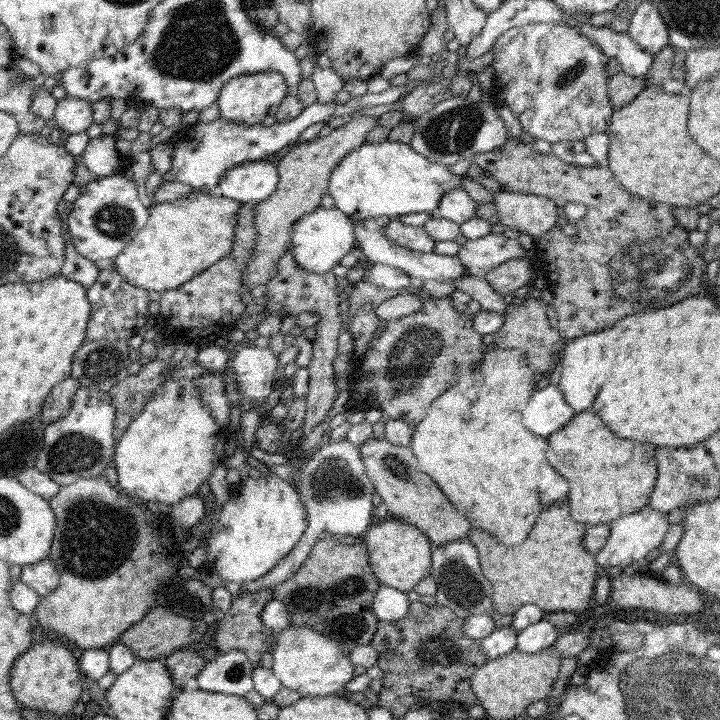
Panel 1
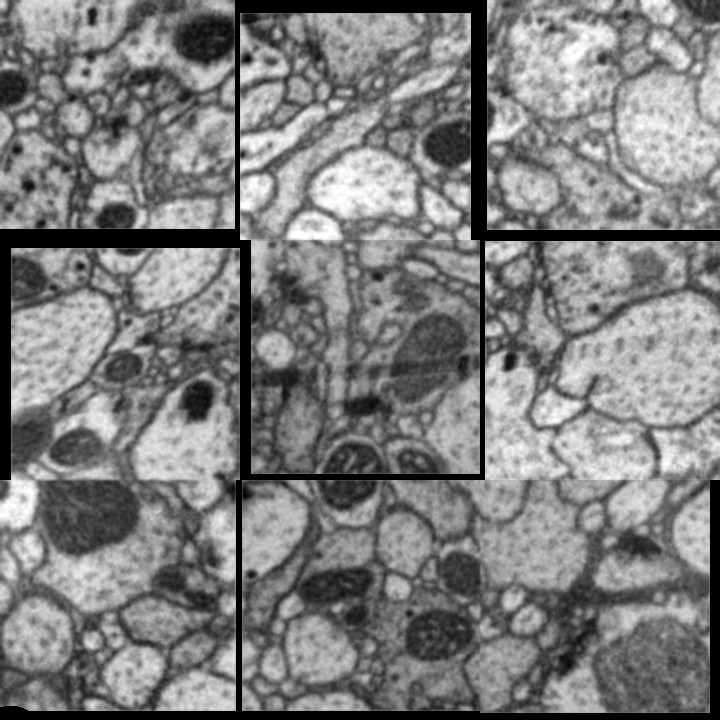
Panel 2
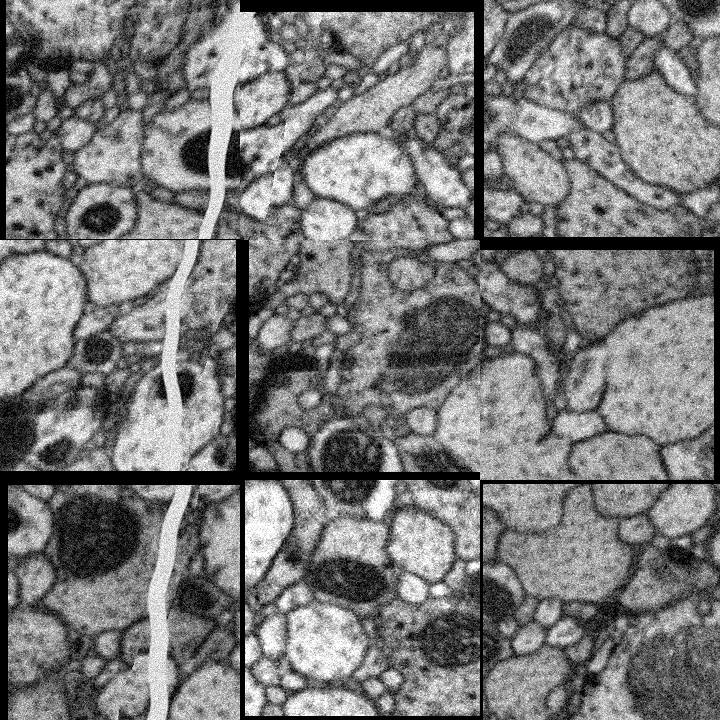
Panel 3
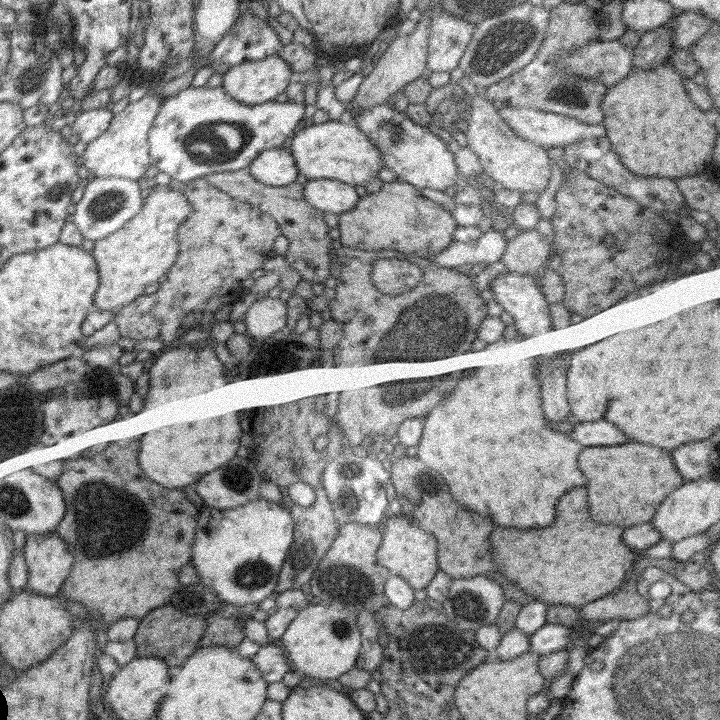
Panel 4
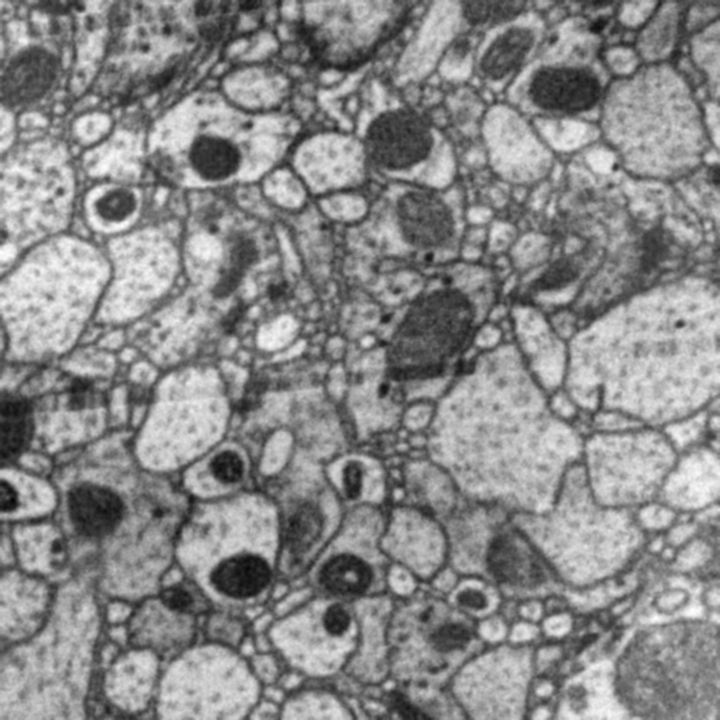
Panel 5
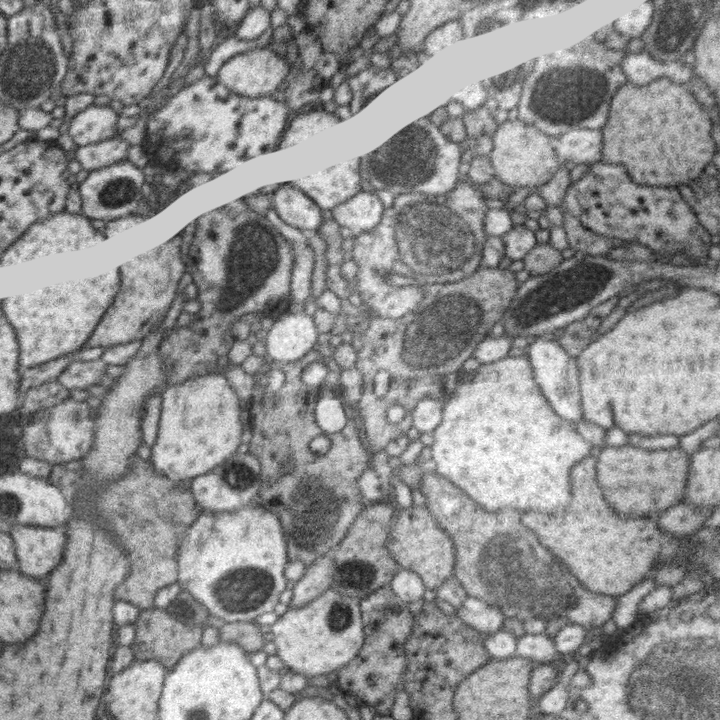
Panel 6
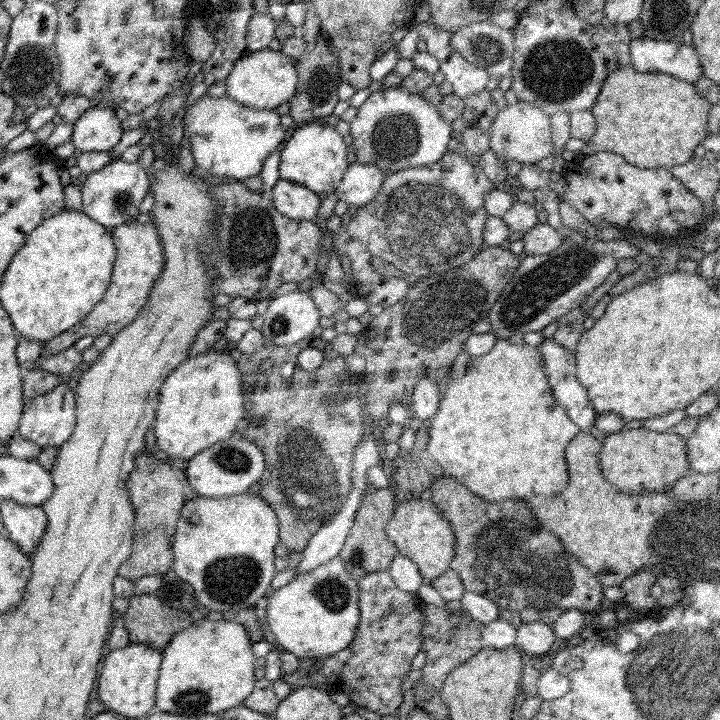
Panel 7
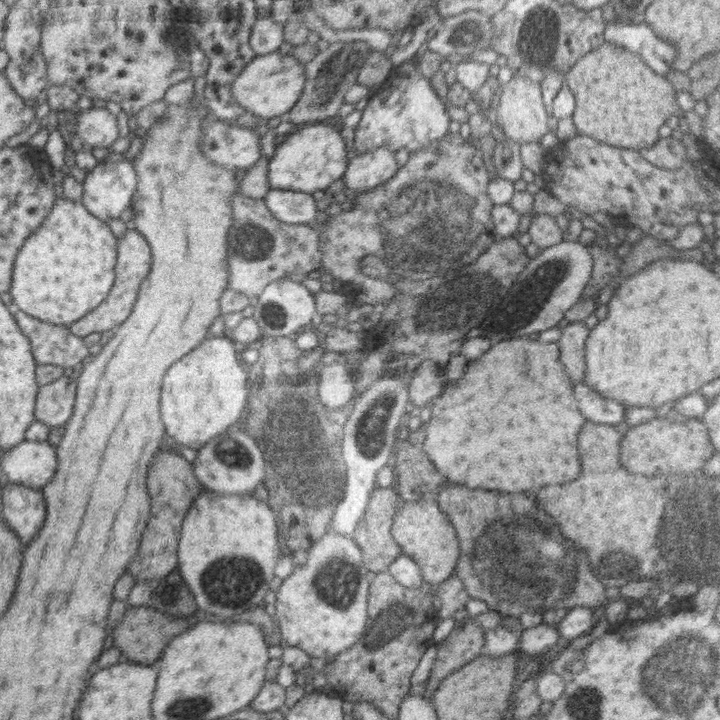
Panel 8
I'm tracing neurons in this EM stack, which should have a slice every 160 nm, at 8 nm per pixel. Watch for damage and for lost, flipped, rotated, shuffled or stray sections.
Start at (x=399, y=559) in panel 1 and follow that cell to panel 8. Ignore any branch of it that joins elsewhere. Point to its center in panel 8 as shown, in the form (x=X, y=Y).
(x=422, y=531)

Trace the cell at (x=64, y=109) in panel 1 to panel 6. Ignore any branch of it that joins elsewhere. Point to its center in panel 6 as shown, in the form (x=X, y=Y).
(x=95, y=124)

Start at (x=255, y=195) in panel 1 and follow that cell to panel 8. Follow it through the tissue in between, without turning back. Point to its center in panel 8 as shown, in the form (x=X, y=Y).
(x=292, y=207)

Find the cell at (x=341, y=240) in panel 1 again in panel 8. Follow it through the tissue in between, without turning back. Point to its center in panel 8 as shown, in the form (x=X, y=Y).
(x=366, y=172)

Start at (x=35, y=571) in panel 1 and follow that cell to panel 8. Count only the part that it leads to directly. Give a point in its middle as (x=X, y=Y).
(x=28, y=509)

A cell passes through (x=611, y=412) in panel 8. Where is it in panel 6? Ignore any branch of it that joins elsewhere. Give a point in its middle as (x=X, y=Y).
(x=556, y=372)

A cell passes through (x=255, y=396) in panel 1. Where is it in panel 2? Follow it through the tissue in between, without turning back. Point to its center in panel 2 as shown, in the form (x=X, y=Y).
(x=276, y=350)

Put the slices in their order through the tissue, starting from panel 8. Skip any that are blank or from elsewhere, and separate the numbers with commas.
8, 7, 6, 5, 4, 3, 2, 1

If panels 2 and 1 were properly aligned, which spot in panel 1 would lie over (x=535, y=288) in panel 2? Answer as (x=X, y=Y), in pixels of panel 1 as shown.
(x=534, y=285)

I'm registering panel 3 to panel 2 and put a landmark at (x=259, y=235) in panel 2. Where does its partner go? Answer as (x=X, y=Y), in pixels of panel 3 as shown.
(x=269, y=229)

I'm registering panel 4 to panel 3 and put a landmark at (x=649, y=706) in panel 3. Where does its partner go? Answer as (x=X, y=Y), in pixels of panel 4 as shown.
(x=633, y=716)

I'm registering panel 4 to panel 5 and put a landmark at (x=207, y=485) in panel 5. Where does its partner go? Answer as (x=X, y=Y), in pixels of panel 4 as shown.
(x=222, y=492)

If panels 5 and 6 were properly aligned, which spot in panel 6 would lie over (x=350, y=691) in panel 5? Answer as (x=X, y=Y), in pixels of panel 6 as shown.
(x=354, y=701)

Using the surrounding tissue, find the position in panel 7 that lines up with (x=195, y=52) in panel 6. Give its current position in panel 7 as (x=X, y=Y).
(x=198, y=59)

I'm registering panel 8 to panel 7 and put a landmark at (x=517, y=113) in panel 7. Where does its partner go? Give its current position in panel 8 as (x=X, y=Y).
(x=509, y=100)

